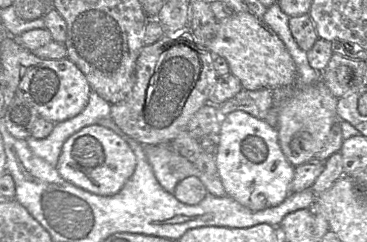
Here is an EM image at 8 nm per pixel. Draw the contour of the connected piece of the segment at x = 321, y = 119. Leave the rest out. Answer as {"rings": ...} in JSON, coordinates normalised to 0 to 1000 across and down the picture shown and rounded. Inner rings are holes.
{"rings":[[[880,335],[809,360],[807,384],[779,413],[757,471],[757,579],[779,661],[809,690],[845,669],[880,612],[905,517],[921,496],[916,438],[921,405],[907,397]]]}

